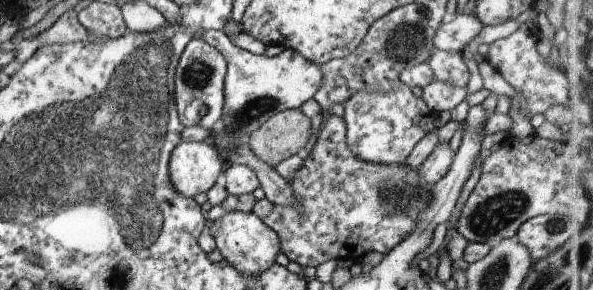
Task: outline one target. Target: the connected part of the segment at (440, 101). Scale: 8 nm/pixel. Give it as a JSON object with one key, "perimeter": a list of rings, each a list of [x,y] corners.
{"perimeter":[[[436,81],[422,90],[422,99],[433,112],[451,111],[468,96],[465,87]]]}

